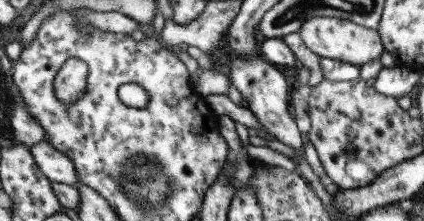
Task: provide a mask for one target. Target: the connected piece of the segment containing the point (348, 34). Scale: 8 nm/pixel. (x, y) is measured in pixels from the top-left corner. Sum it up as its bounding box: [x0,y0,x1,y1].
[296,17,383,67]

